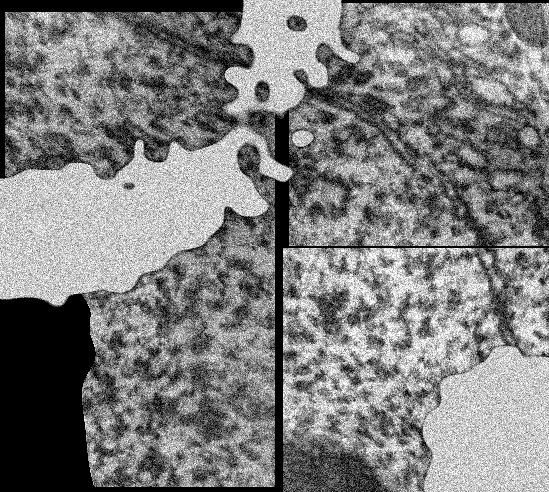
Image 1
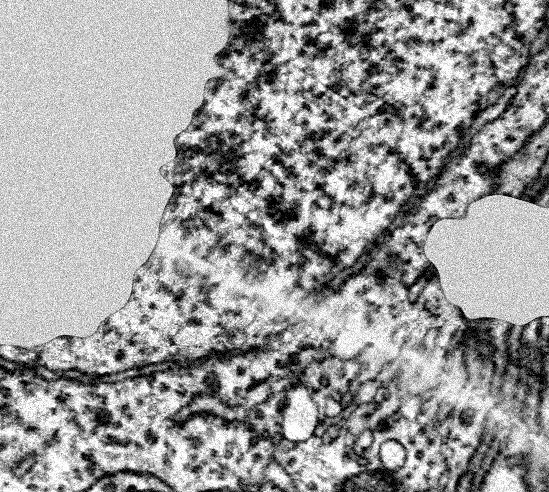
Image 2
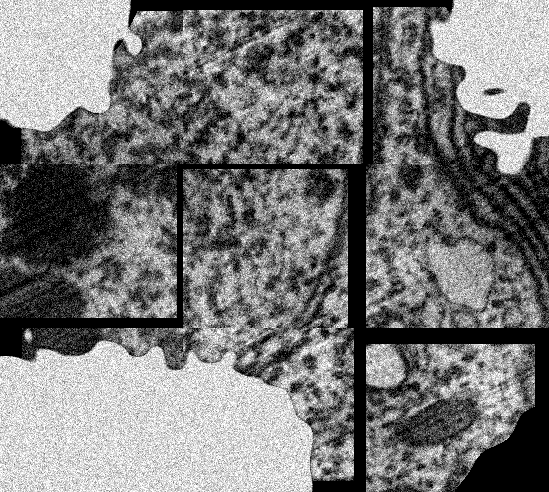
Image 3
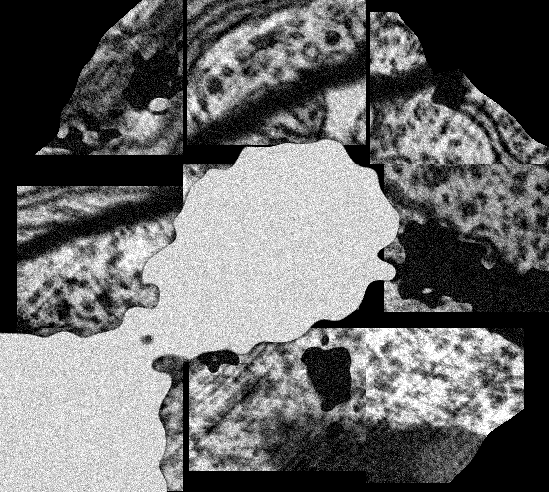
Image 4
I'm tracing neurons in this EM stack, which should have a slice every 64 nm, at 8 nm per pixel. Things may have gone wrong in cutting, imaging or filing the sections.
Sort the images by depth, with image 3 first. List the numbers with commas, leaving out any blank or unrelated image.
3, 4, 2, 1

